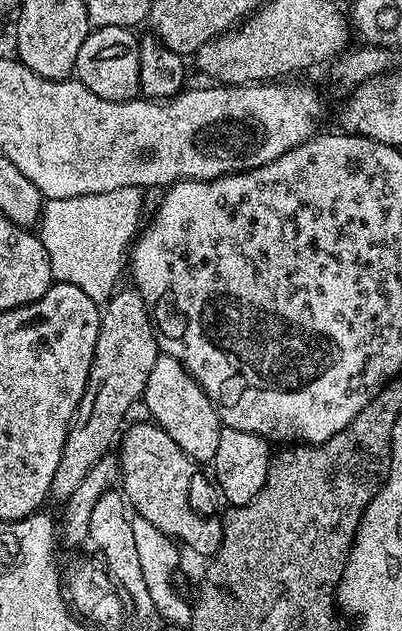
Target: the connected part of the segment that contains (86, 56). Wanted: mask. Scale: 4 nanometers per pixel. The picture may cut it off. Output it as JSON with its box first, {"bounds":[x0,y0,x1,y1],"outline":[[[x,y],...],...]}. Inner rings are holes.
{"bounds":[73,26,141,102],"outline":[[[105,26],[88,32],[85,42],[81,42],[81,51],[73,73],[74,79],[80,80],[97,98],[113,102],[134,100],[140,95],[141,58],[139,57],[139,40],[136,33],[121,26]]]}

